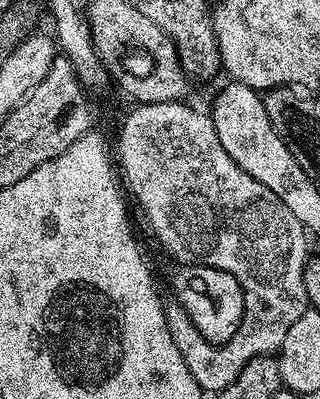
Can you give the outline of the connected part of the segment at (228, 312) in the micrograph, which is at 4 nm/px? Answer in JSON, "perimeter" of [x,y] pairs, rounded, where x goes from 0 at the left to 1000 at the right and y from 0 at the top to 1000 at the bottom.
{"perimeter":[[[572,664],[531,694],[531,724],[544,732],[547,757],[559,762],[600,805],[619,835],[669,865],[706,862],[747,825],[759,799],[759,724],[713,679],[688,679],[647,664]]]}

